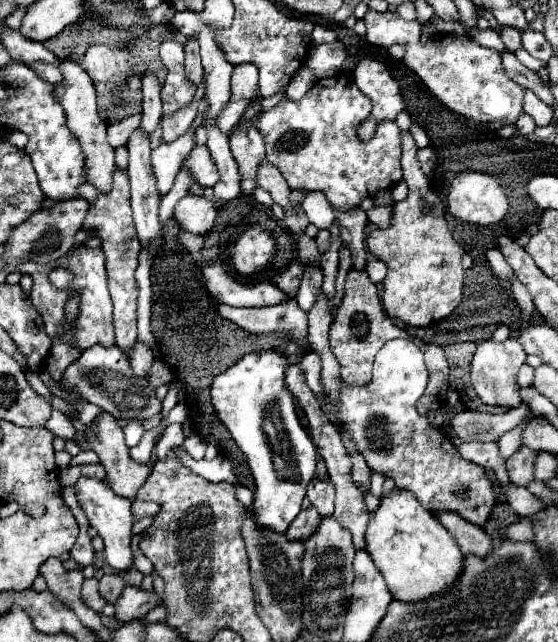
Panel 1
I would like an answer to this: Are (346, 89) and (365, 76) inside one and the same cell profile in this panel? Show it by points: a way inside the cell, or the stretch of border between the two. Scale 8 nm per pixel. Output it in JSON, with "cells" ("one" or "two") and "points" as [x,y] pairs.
{"cells":"two","points":[[353,73],[356,85],[362,90],[362,93],[365,93],[371,99],[370,116],[365,121],[362,121],[357,130],[358,137],[365,141]]}

